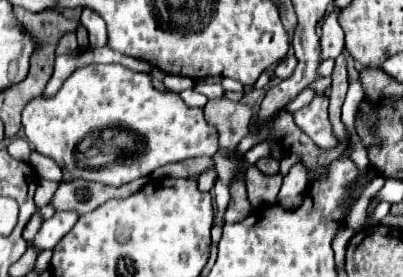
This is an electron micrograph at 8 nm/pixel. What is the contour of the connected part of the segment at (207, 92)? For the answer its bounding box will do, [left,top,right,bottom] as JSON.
[195,81,225,99]

